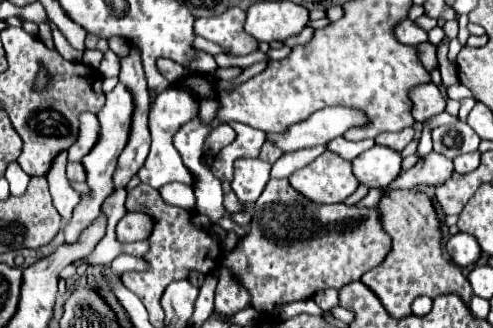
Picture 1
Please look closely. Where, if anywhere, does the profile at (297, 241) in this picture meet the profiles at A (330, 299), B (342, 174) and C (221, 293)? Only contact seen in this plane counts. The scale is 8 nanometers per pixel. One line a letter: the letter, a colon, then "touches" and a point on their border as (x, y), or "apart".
A: touches (324, 289)
B: touches (315, 201)
C: touches (238, 283)

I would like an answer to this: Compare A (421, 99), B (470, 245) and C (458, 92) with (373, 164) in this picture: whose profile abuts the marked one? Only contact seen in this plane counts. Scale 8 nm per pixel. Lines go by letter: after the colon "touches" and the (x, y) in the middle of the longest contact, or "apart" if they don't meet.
A: apart
B: apart
C: apart

